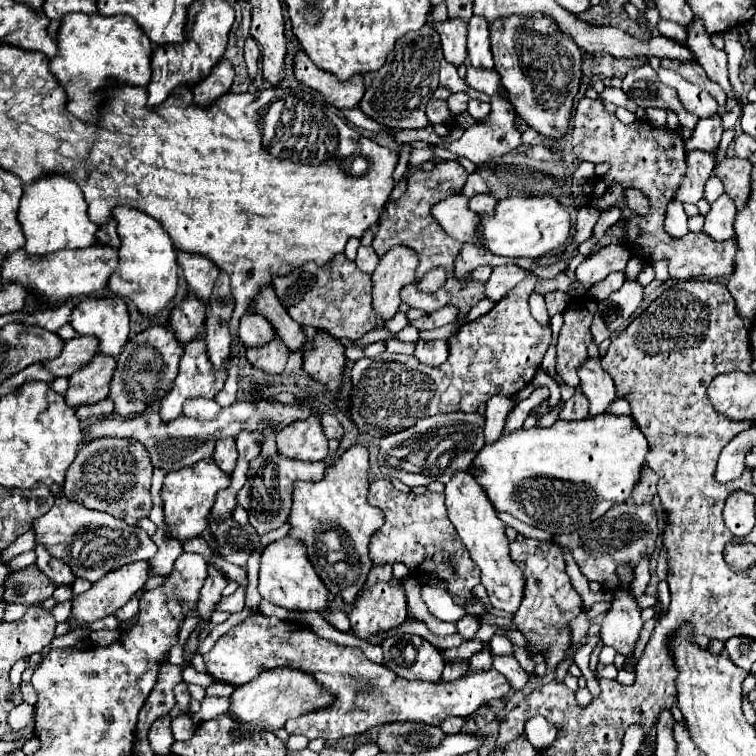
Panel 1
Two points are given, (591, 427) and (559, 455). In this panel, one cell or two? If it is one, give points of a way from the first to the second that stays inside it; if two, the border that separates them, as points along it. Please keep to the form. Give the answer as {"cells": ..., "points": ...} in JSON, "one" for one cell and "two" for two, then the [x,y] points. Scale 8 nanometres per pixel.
{"cells":"one","points":[[576,444]]}

